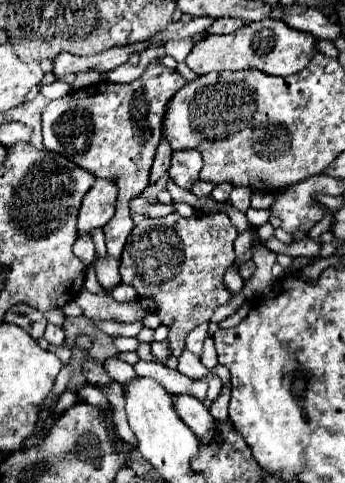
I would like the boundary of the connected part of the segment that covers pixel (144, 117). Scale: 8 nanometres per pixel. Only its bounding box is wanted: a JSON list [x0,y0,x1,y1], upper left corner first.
[43,60,187,258]

